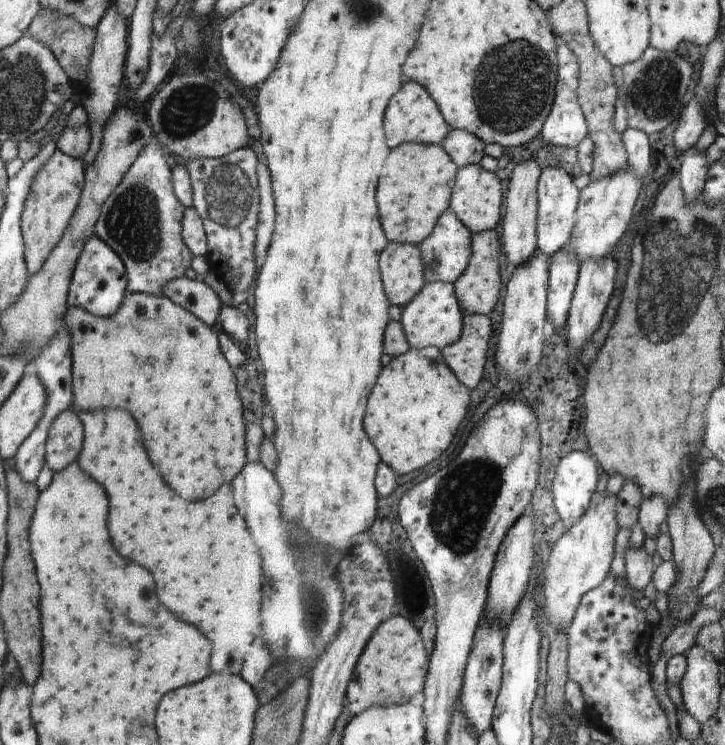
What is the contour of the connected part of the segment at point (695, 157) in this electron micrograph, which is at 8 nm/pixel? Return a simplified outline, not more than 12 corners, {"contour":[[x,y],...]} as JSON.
{"contour":[[696,148],[683,152],[681,189],[689,202],[703,194],[708,160]]}

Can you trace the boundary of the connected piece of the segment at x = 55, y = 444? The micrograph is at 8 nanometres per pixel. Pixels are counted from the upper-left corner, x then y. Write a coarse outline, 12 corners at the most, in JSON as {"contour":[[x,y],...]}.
{"contour":[[74,408],[56,418],[47,464],[62,472],[81,457],[86,429]]}

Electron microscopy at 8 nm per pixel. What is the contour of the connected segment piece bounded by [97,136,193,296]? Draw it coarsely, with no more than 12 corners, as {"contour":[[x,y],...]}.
{"contour":[[157,137],[104,205],[97,235],[130,293],[186,277],[186,205]]}

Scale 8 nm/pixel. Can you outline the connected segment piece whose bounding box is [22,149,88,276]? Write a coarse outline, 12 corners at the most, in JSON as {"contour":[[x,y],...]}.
{"contour":[[59,149],[36,174],[22,228],[45,268],[81,205],[88,165]]}

